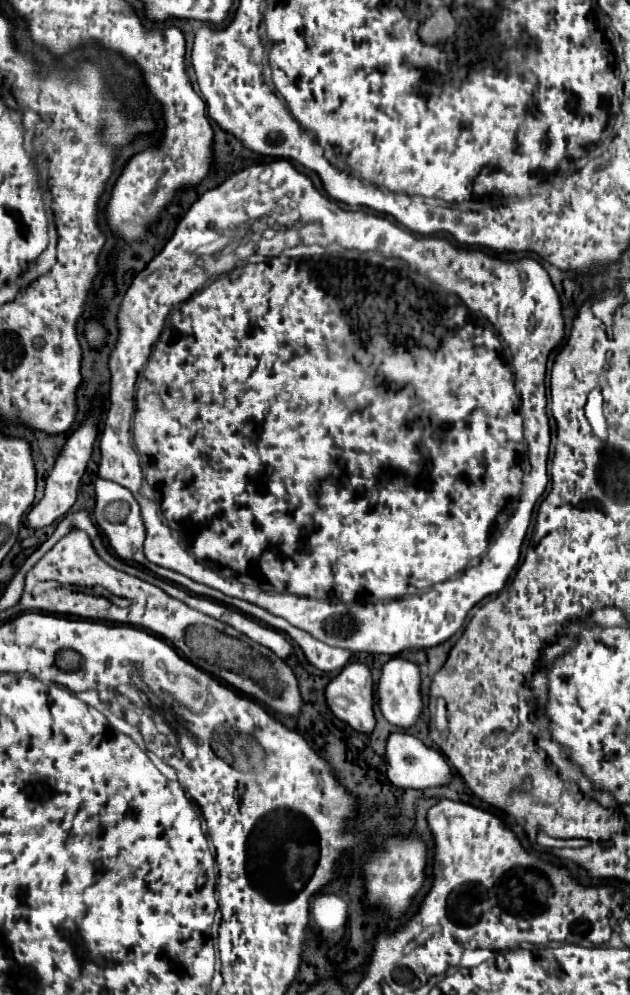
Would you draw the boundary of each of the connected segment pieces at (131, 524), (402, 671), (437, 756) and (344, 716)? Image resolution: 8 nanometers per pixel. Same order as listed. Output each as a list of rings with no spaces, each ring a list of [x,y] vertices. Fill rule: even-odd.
[[[98,478],[94,486],[96,486],[94,518],[96,518],[98,526],[102,528],[102,532],[108,536],[108,542],[114,548],[114,552],[124,560],[136,560],[136,562],[144,564],[146,568],[150,568],[152,564],[144,558],[144,548],[142,548],[144,520],[140,520],[140,506],[136,504],[136,498],[132,496],[132,492],[128,492],[128,488],[124,488],[122,484],[116,484],[116,482],[104,480],[104,478]]]
[[[392,658],[384,664],[378,682],[378,706],[390,724],[410,728],[420,720],[424,710],[420,686],[420,668],[414,662]]]
[[[394,732],[386,744],[386,762],[388,762],[388,778],[398,788],[440,788],[448,786],[454,780],[454,772],[440,750],[426,746],[412,734]]]
[[[348,664],[326,688],[326,700],[332,712],[358,732],[376,728],[374,680],[364,664]]]

